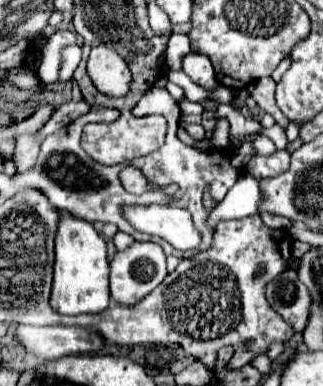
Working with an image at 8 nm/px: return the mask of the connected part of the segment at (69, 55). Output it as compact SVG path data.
M69 46L69 48L63 50L63 66L61 66L61 72L59 72L61 82L73 78L73 72L75 72L79 60L81 60L81 48L79 46Z

